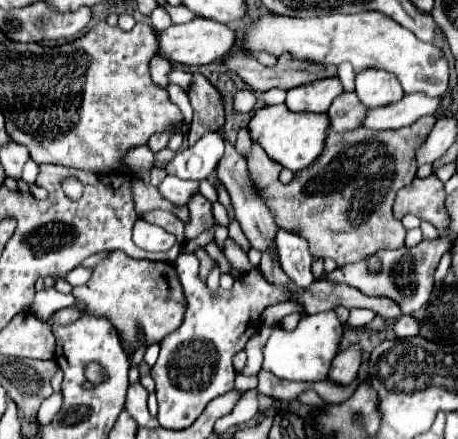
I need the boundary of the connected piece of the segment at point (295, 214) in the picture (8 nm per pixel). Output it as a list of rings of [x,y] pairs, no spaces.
[[[422,116],[412,126],[398,128],[392,132],[368,132],[362,128],[344,134],[330,132],[324,142],[324,152],[308,168],[296,172],[290,184],[282,184],[278,178],[283,170],[282,166],[270,162],[268,156],[264,156],[262,148],[252,142],[252,150],[248,158],[248,178],[254,190],[258,192],[258,196],[268,206],[270,214],[274,216],[278,228],[306,238],[310,246],[310,254],[314,258],[332,258],[338,266],[360,262],[378,250],[398,250],[404,246],[406,230],[402,222],[398,222],[392,216],[392,204],[396,192],[414,180],[418,170],[416,156],[414,156],[416,144],[420,144],[420,140],[428,136],[434,122],[436,116]]]

